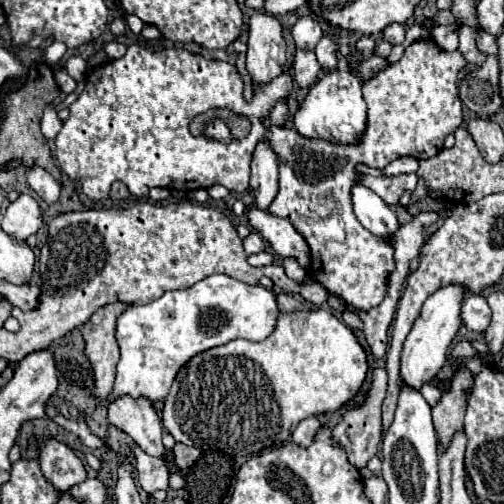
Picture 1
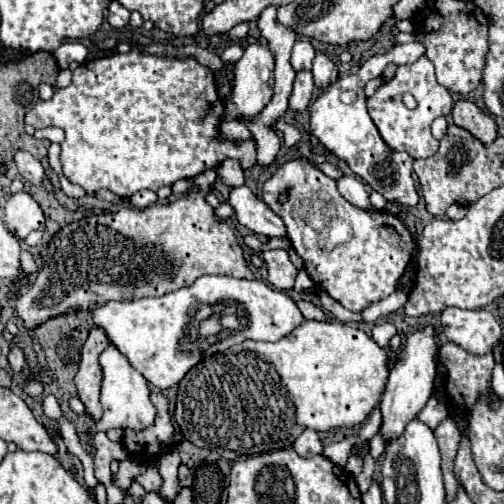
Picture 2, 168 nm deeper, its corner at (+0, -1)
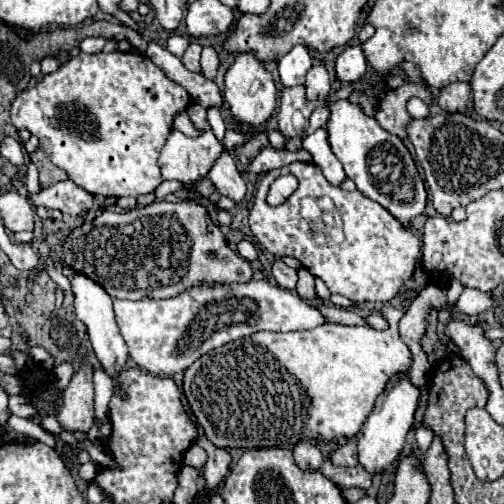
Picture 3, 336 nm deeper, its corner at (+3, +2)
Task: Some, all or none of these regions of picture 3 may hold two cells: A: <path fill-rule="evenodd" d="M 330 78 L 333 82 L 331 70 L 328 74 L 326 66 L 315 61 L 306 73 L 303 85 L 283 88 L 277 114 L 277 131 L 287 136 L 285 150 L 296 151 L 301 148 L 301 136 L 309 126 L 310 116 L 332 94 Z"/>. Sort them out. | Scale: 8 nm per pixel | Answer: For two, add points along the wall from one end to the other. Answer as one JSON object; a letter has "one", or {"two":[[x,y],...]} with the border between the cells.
{"A":{"two":[[303,85],[305,95],[310,100],[316,100],[321,104]]}}

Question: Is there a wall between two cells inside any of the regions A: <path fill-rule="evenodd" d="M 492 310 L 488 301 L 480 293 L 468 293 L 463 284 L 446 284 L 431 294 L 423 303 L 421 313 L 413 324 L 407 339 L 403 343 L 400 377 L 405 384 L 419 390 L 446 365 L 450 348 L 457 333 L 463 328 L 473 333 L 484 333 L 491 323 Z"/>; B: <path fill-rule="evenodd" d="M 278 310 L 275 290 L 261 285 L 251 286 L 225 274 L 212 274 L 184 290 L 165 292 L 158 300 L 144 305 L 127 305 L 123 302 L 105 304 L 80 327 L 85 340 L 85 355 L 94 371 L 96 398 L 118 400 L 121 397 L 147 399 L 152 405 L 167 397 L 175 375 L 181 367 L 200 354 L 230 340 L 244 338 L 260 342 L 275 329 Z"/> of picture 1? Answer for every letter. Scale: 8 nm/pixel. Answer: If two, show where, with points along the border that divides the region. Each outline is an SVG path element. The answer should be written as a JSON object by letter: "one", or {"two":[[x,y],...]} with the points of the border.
{"A":{"two":[[468,293],[462,301],[460,312],[463,327]]},"B":{"two":[[127,305],[116,320],[115,337],[120,355],[115,366],[115,377],[109,397]]}}

